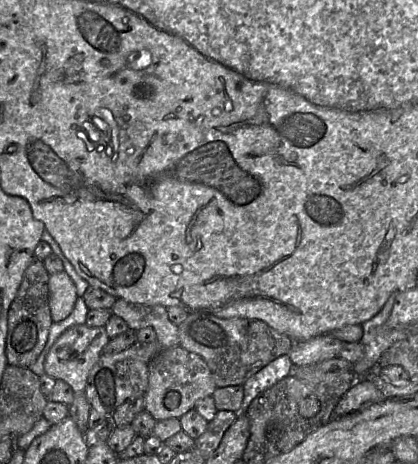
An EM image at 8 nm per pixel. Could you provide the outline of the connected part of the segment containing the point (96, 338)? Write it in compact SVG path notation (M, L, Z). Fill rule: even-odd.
M85 323L72 325L51 346L44 362L45 373L56 380L65 381L74 393L84 392L88 373L109 339L104 326L89 327Z

